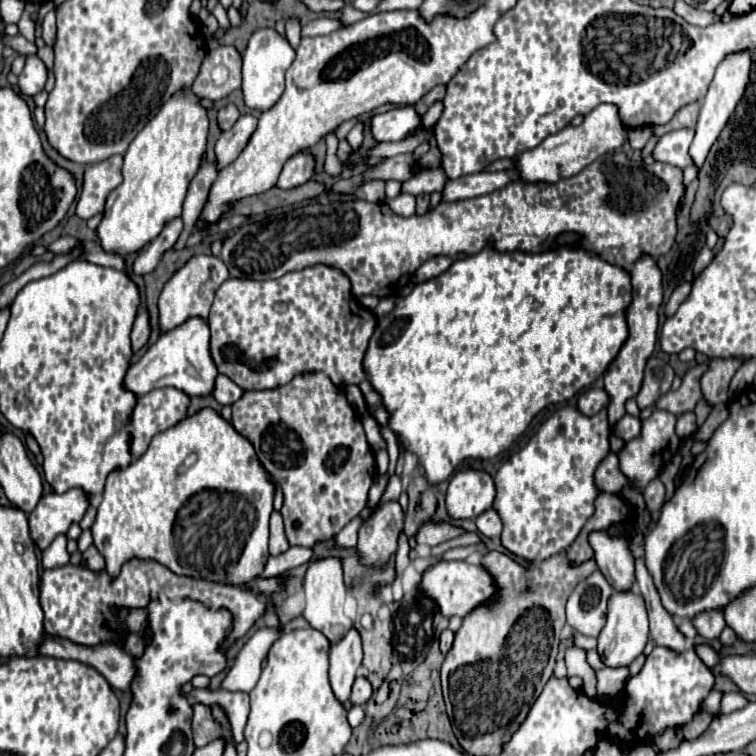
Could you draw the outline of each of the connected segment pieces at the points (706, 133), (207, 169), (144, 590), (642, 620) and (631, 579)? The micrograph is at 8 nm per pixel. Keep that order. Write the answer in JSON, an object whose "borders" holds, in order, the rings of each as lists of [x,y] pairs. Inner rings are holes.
{"borders":[[[[735,53],[735,57],[727,57],[727,61],[723,61],[723,65],[719,65],[719,69],[715,71],[715,77],[709,85],[709,91],[701,103],[701,113],[699,113],[699,121],[695,127],[695,139],[689,147],[689,155],[693,159],[693,165],[697,169],[703,167],[705,157],[711,149],[711,145],[717,141],[721,129],[725,127],[727,119],[731,117],[731,113],[735,111],[735,105],[739,103],[739,99],[745,93],[747,87],[747,77],[749,77],[749,67],[751,67],[751,57],[749,53]]],[[[207,161],[201,165],[199,173],[193,177],[187,197],[185,197],[185,203],[183,203],[183,215],[181,215],[184,224],[183,231],[173,247],[174,251],[180,251],[185,247],[187,239],[194,229],[195,221],[207,201],[207,193],[211,189],[215,177],[217,177],[215,163],[207,163]]],[[[131,559],[121,567],[121,573],[117,577],[109,577],[105,569],[91,571],[85,565],[67,563],[63,567],[43,569],[41,575],[41,607],[45,611],[45,631],[51,637],[63,637],[77,645],[87,645],[87,647],[111,641],[121,645],[125,639],[125,629],[117,617],[117,611],[147,609],[151,597],[159,593],[167,599],[199,601],[209,609],[227,609],[233,617],[233,623],[231,623],[231,633],[219,645],[221,651],[227,651],[237,639],[241,639],[267,609],[267,603],[255,597],[247,589],[231,585],[211,585],[211,581],[179,577],[155,561]]],[[[613,593],[609,599],[609,611],[607,611],[607,623],[601,629],[597,637],[597,651],[601,661],[607,667],[629,667],[645,649],[645,643],[649,639],[649,623],[647,623],[647,611],[643,609],[643,599],[639,595],[631,593]]],[[[591,533],[591,547],[595,549],[597,567],[611,587],[615,591],[631,591],[635,585],[635,559],[629,543],[617,535]]]]}

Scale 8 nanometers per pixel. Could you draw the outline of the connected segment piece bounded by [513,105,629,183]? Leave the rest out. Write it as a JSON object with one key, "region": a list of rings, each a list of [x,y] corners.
{"region":[[[599,105],[579,127],[567,125],[555,135],[545,137],[537,147],[527,149],[513,157],[513,167],[519,171],[519,179],[525,183],[557,183],[559,179],[577,175],[583,167],[613,149],[619,149],[627,141],[627,129],[619,121],[615,105]]]}

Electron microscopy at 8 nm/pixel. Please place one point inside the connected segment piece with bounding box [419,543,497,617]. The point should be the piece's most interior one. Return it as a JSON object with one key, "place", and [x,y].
{"place":[458,586]}

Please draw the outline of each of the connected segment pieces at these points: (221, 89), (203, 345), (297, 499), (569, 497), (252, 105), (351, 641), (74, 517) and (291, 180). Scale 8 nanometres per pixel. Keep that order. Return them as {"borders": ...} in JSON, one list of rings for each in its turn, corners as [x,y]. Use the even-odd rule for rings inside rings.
{"borders":[[[[217,47],[207,51],[191,91],[197,97],[217,101],[241,89],[241,84],[241,55],[235,47]]],[[[193,317],[191,321],[179,325],[179,329],[161,335],[159,341],[151,345],[137,363],[131,363],[125,373],[123,387],[135,397],[141,397],[157,387],[177,387],[187,395],[209,397],[215,391],[215,379],[217,369],[209,353],[209,325],[207,321],[199,321],[199,317]]],[[[307,373],[277,389],[247,391],[233,405],[231,425],[235,425],[239,435],[251,441],[261,467],[283,491],[281,515],[289,545],[313,547],[317,543],[325,543],[363,511],[367,491],[377,477],[373,449],[367,443],[359,417],[353,413],[345,399],[343,387],[335,387],[327,375]]],[[[567,405],[555,411],[539,431],[529,439],[529,443],[511,455],[495,475],[495,489],[497,497],[493,509],[503,521],[501,545],[515,557],[525,561],[545,561],[555,553],[565,551],[575,537],[579,535],[581,527],[595,511],[595,499],[599,489],[595,485],[593,473],[599,463],[609,453],[609,425],[607,425],[607,411],[599,411],[593,417],[583,415],[577,405]]],[[[259,29],[251,35],[247,49],[243,53],[243,97],[249,109],[267,111],[279,101],[285,89],[285,71],[291,67],[293,59],[293,47],[275,29]]],[[[351,629],[347,633],[347,637],[343,637],[343,641],[339,641],[339,645],[333,645],[329,649],[329,683],[331,689],[337,697],[337,701],[345,703],[351,695],[351,685],[355,681],[357,669],[361,667],[361,659],[363,659],[363,651],[361,651],[361,637],[355,629]]],[[[69,489],[63,495],[49,493],[29,513],[29,531],[35,545],[43,551],[59,533],[67,533],[71,523],[81,521],[89,507],[87,497],[79,489]]],[[[297,153],[295,157],[291,157],[283,165],[277,187],[279,189],[293,189],[293,187],[299,187],[299,185],[307,183],[313,177],[313,165],[315,165],[315,161],[313,161],[311,155]]]]}

